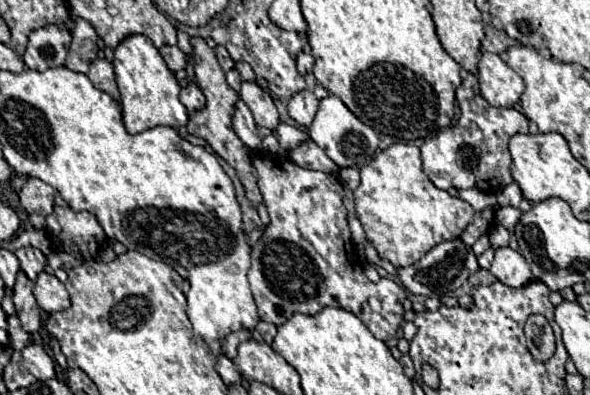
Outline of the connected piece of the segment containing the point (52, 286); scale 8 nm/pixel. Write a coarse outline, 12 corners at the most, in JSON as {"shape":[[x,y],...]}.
{"shape":[[39,273],[33,295],[47,313],[71,307],[65,285]]}

